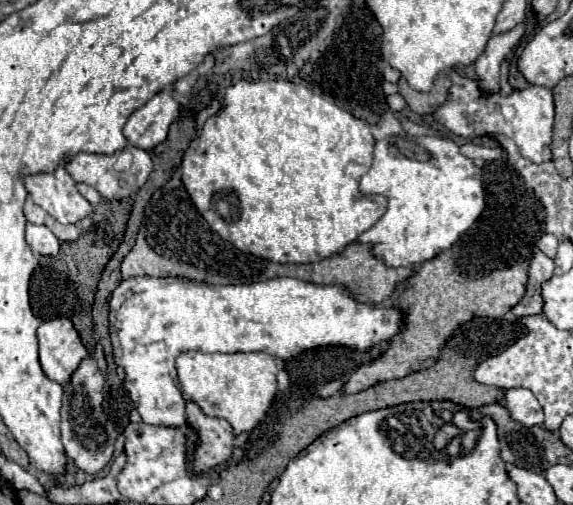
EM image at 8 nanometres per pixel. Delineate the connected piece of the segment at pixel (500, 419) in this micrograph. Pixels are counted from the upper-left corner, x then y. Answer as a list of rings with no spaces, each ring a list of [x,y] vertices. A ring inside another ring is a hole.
[[[492,403],[482,405],[478,411],[494,419],[500,439],[500,457],[504,459],[504,463],[524,467],[536,473],[542,473],[544,467],[548,467],[546,457],[542,455],[542,449],[538,447],[530,429],[514,421],[506,407]]]

